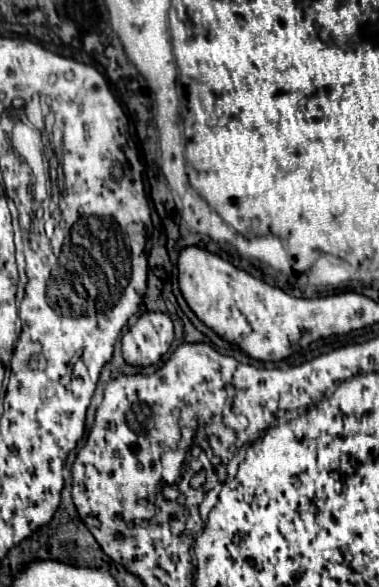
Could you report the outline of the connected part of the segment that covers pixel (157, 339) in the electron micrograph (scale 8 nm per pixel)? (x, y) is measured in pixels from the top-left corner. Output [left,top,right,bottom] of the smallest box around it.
[123,312,173,368]

